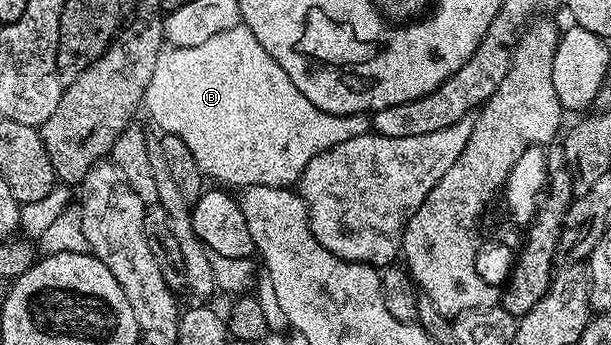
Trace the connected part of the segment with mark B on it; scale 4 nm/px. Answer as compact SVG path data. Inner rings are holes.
M243 23L199 43L199 47L179 49L172 55L174 57L165 55L158 60L145 88L144 108L149 108L162 134L183 139L183 143L191 147L202 174L209 176L210 173L229 185L292 186L300 182L301 172L311 159L315 159L315 155L370 132L371 121L364 113L335 115L319 111L319 107L315 107L315 103L311 103L311 99L291 83L287 71L283 71L267 51L263 51L259 39L255 39Z

